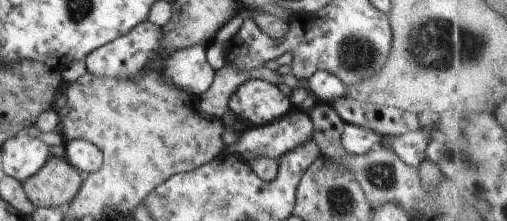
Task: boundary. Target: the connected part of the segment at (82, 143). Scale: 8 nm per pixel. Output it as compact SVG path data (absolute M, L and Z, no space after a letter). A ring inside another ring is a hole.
M71 140L65 142L65 159L84 176L96 172L103 164L102 150L86 140Z

